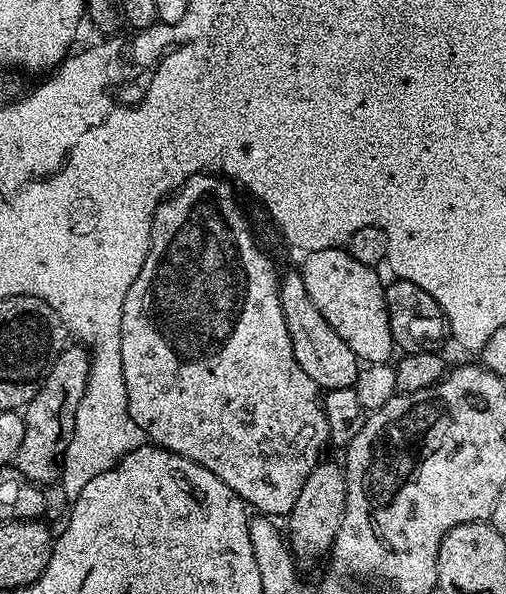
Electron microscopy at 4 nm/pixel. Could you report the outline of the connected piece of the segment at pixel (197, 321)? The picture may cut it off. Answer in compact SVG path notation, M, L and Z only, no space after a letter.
M217 173L193 174L178 191L158 205L152 220L152 236L148 256L144 260L144 268L140 268L140 276L136 276L132 288L128 288L128 296L124 296L120 360L124 360L128 412L132 420L140 424L143 435L153 445L179 454L182 458L190 458L204 468L208 468L208 472L224 480L224 484L228 484L232 492L239 494L243 502L253 509L255 506L254 510L259 515L289 516L296 504L296 496L300 496L300 488L304 488L304 480L308 480L308 474L312 472L312 468L318 466L323 457L322 449L327 449L330 440L328 420L324 416L317 384L305 374L300 364L296 364L296 356L292 352L292 340L288 336L284 308L280 304L278 295L280 270L274 267L273 260L258 247L258 242L250 231L250 222L246 219L246 214L242 211L233 188L229 186L231 183L225 177L217 178L214 174Z

